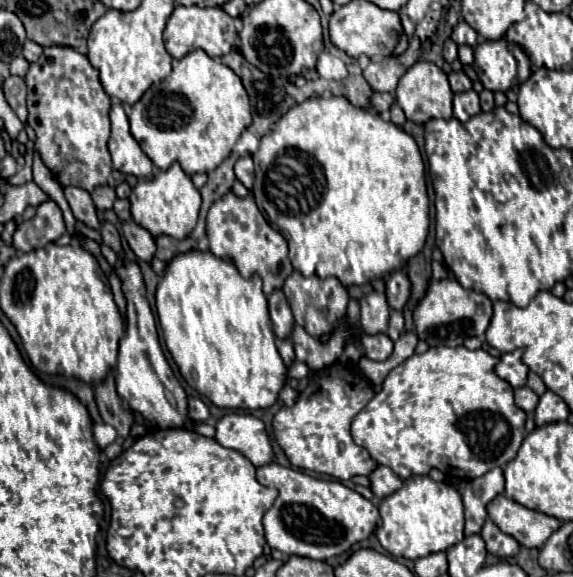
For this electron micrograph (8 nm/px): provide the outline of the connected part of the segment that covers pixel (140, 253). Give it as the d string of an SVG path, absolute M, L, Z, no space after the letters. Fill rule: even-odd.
M125 222L123 224L123 234L125 234L131 250L135 252L135 256L139 260L151 264L151 260L155 256L155 238L135 222Z

